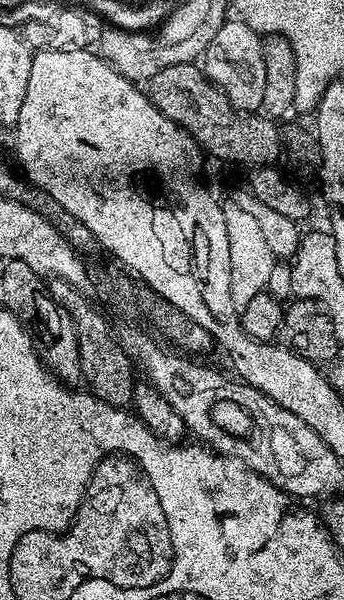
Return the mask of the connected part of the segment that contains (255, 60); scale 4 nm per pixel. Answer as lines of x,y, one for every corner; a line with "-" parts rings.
228,18
213,34
213,40
202,54
205,73
216,87
227,96
228,102
240,114
255,114
263,107
265,94
265,58
261,58
263,45
260,33
254,32
238,18

